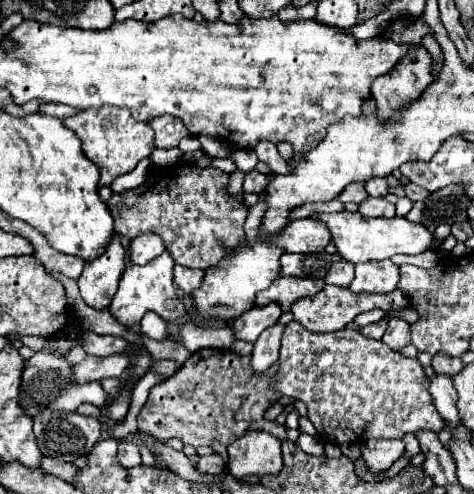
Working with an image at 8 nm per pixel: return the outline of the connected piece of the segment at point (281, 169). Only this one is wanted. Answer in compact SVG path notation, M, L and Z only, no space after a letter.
M260 141L256 147L254 147L256 155L260 161L264 161L274 173L288 173L288 163L280 157L278 149L274 143L270 141Z

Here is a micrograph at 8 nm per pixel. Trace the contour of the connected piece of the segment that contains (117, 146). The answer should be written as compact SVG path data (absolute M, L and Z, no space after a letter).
M94 107L74 113L62 119L82 141L84 155L100 169L100 185L110 185L118 175L132 171L142 159L150 157L154 151L154 131L148 123L138 123L132 119L124 107Z

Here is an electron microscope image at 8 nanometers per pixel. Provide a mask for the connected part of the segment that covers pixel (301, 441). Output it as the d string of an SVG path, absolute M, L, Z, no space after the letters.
M301 432L296 444L304 452L314 456L324 456L324 443L318 436L311 436L304 432Z

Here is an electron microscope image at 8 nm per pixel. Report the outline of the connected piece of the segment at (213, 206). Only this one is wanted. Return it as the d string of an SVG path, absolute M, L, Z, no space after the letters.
M178 163L172 167L154 167L146 181L118 195L112 195L108 209L116 217L116 233L134 239L140 233L156 233L172 253L174 263L206 269L224 257L228 247L244 239L246 205L228 193L228 173L216 167L198 167Z

